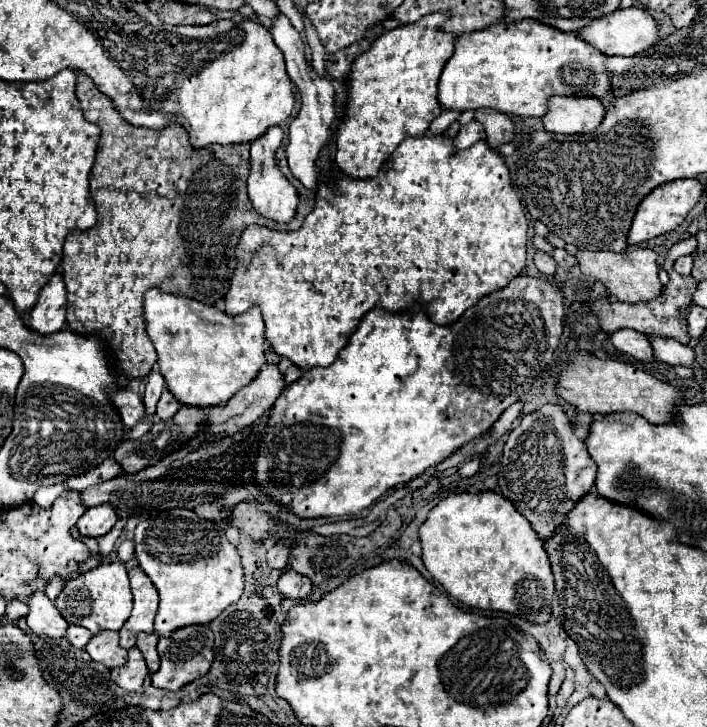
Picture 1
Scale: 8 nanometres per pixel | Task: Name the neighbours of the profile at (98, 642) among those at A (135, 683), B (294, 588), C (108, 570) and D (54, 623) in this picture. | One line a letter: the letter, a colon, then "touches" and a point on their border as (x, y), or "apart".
A: touches (123, 664)
B: apart
C: touches (105, 630)
D: apart

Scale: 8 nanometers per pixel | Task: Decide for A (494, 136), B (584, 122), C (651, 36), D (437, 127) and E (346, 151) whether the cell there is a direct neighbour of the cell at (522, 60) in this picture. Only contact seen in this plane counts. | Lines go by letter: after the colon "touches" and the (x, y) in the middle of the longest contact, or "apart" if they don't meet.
A: touches (496, 109)
B: touches (568, 96)
C: touches (592, 45)
D: touches (452, 109)
E: touches (441, 72)

